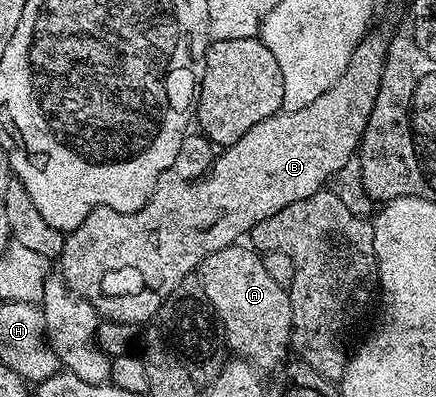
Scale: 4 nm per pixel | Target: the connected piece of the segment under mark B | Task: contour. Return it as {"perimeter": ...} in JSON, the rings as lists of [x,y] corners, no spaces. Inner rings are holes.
{"perimeter":[[[375,31],[367,32],[362,38],[360,44],[355,47],[354,54],[350,57],[350,61],[346,64],[344,75],[340,75],[340,79],[328,91],[324,91],[324,95],[320,95],[320,99],[316,99],[316,103],[312,103],[303,109],[287,109],[273,113],[268,119],[264,119],[260,123],[256,123],[256,127],[244,131],[244,135],[240,135],[240,139],[236,139],[236,143],[225,146],[215,156],[213,166],[209,172],[203,174],[194,180],[186,180],[175,171],[160,175],[160,179],[156,183],[156,187],[152,191],[150,201],[144,207],[140,207],[131,213],[121,213],[112,207],[104,207],[98,205],[88,215],[88,219],[84,219],[84,223],[80,223],[80,227],[71,229],[65,234],[66,242],[62,248],[60,264],[60,276],[64,284],[72,290],[76,295],[80,295],[88,303],[92,303],[92,307],[98,313],[99,318],[108,321],[118,321],[121,325],[141,326],[141,321],[150,321],[159,316],[162,312],[162,304],[164,299],[168,299],[168,295],[172,295],[172,291],[182,281],[187,280],[191,276],[190,273],[199,268],[203,259],[208,255],[212,255],[216,251],[224,251],[224,247],[239,244],[249,234],[256,223],[260,223],[264,219],[268,219],[272,215],[276,215],[276,211],[284,211],[284,207],[288,207],[292,203],[300,203],[300,199],[308,199],[308,195],[318,192],[331,179],[334,179],[342,167],[350,161],[355,160],[358,143],[361,141],[368,119],[372,115],[372,107],[376,107],[376,95],[380,91],[380,79],[384,71],[384,63],[386,62],[386,46],[387,38],[381,37]]]}

